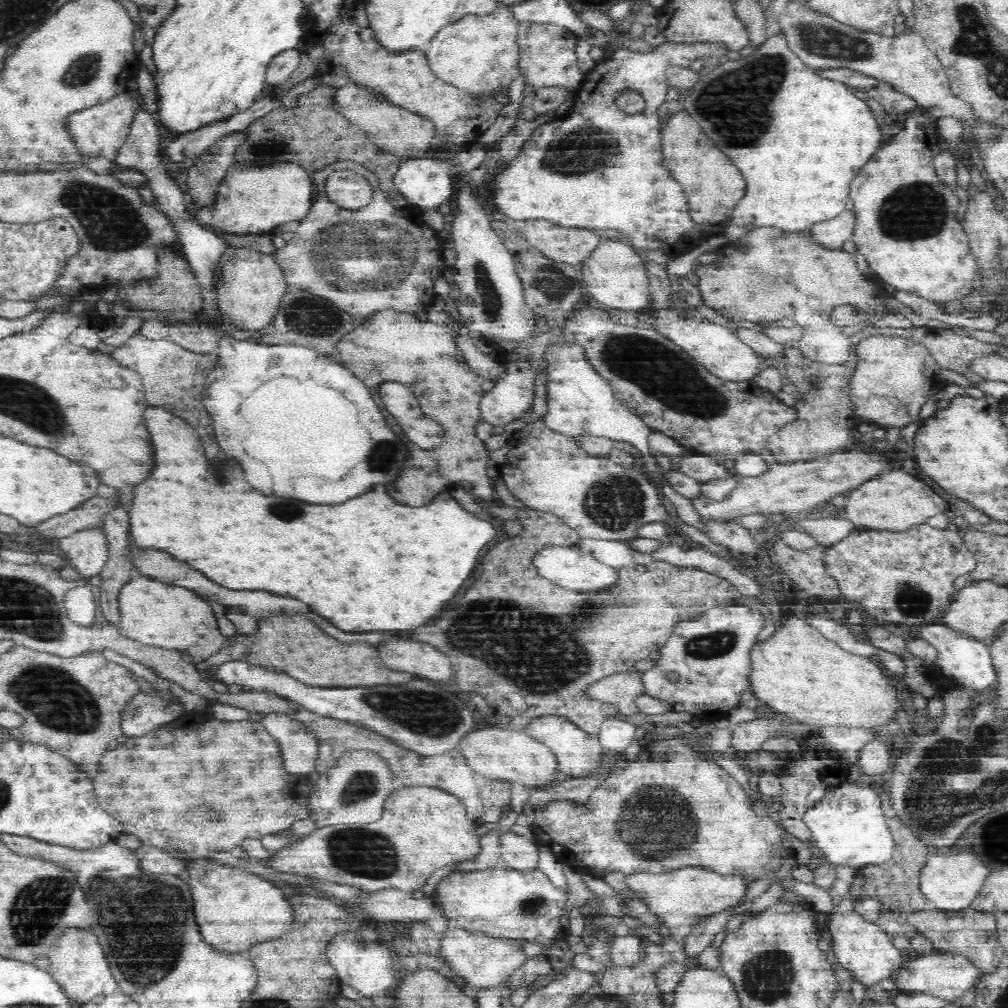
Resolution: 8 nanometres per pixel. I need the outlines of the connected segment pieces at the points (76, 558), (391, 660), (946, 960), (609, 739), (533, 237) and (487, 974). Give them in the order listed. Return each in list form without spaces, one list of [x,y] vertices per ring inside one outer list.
[[[99,527],[61,537],[58,548],[64,552],[63,559],[76,570],[76,574],[80,574],[84,582],[84,576],[98,574],[109,557],[106,537]]]
[[[390,640],[380,646],[380,658],[392,670],[406,670],[415,677],[430,680],[447,680],[453,675],[452,664],[429,644],[412,640]]]
[[[935,950],[930,954],[919,955],[918,958],[904,963],[894,974],[897,988],[902,991],[924,992],[947,1003],[958,1002],[966,990],[976,987],[982,970],[971,960],[956,953]]]
[[[622,716],[610,717],[602,722],[597,735],[604,749],[614,750],[616,754],[621,754],[634,740],[636,728],[637,726],[627,722]]]
[[[530,219],[522,222],[522,234],[544,256],[577,266],[588,258],[601,236],[593,229],[554,224],[546,219]]]
[[[453,923],[440,932],[437,941],[439,955],[474,991],[502,985],[515,969],[526,962],[528,957],[521,952],[519,944],[516,940],[488,936],[476,929],[469,929],[467,925],[457,926]]]

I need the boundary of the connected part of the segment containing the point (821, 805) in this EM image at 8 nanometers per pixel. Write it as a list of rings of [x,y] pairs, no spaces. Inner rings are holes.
[[[867,779],[840,780],[840,784],[834,784],[830,788],[826,788],[821,793],[820,798],[816,800],[816,804],[806,808],[803,825],[807,826],[812,832],[815,847],[822,852],[827,864],[831,866],[849,865],[857,869],[864,864],[880,864],[892,857],[895,841],[892,838],[892,832],[888,827],[888,820],[884,816],[884,808],[882,808],[882,798],[876,789],[877,784]]]

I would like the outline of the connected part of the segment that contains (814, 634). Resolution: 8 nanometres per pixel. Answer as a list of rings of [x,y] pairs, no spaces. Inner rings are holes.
[[[790,617],[782,625],[782,630],[780,632],[775,632],[771,637],[766,639],[764,642],[758,642],[756,646],[756,652],[752,652],[752,662],[754,664],[754,671],[751,674],[751,688],[753,689],[753,694],[760,699],[763,704],[767,704],[775,708],[778,714],[784,714],[785,717],[789,717],[793,720],[804,722],[809,725],[821,726],[854,726],[854,728],[867,728],[876,730],[883,725],[890,723],[896,723],[896,718],[898,718],[898,712],[904,708],[904,698],[900,698],[900,690],[892,684],[892,680],[888,678],[886,670],[882,670],[878,664],[874,664],[871,658],[864,658],[864,656],[856,656],[852,652],[840,648],[837,642],[828,640],[820,630],[816,630],[814,626],[810,626],[806,620],[802,618]]]

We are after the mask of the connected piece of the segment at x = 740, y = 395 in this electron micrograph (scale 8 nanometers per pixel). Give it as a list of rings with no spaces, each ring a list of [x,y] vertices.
[[[589,306],[581,312],[574,312],[569,322],[561,332],[562,336],[568,341],[579,341],[580,345],[584,345],[592,365],[610,383],[616,401],[642,416],[651,429],[662,430],[678,440],[682,446],[689,448],[692,455],[709,454],[716,462],[724,463],[726,460],[735,461],[746,452],[760,453],[772,435],[796,418],[793,408],[782,404],[772,392],[764,390],[754,380],[732,381],[712,375],[706,367],[654,329],[621,325],[604,309]]]

